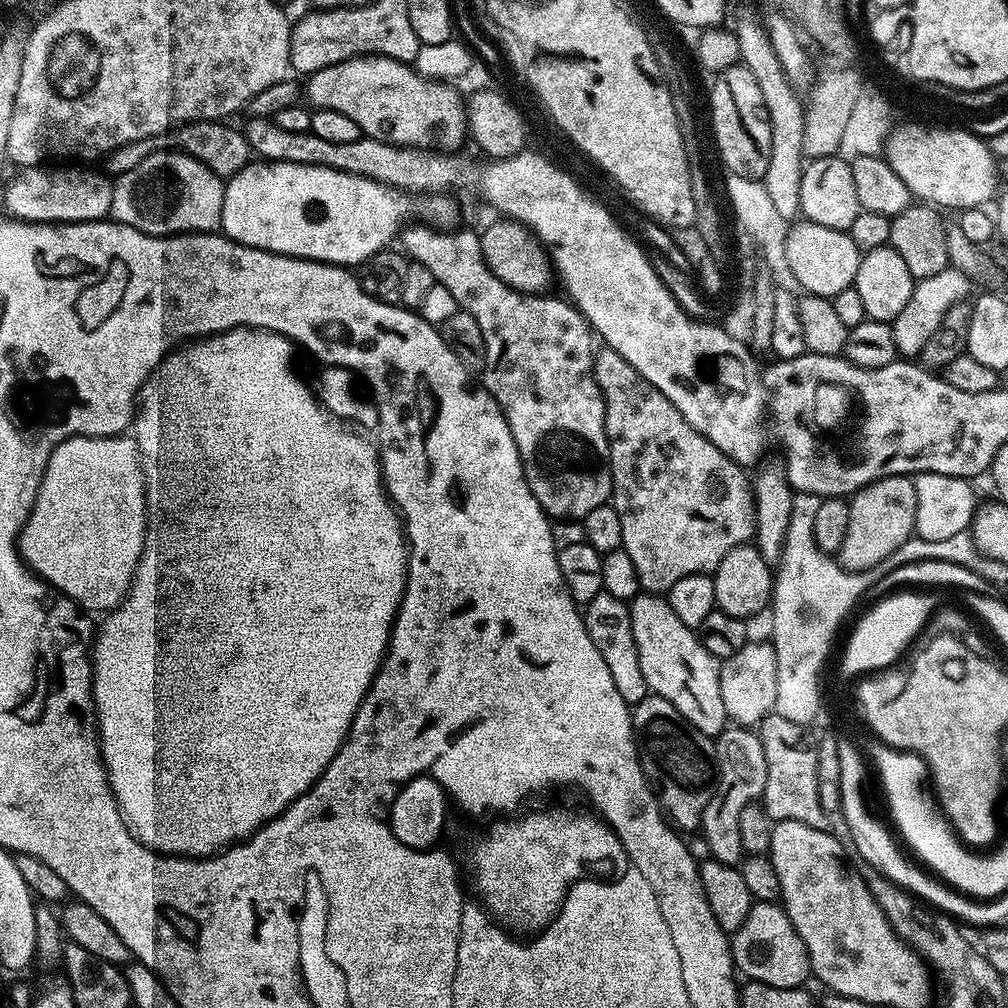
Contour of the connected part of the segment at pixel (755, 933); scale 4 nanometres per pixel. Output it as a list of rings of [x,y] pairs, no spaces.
[[[753,903],[750,914],[746,914],[746,922],[742,922],[738,931],[731,933],[730,943],[733,965],[741,973],[744,971],[749,981],[757,980],[775,988],[799,988],[807,985],[812,976],[806,946],[779,903]]]

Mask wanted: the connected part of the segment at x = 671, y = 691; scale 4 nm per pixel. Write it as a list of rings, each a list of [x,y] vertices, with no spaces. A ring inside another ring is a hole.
[[[641,591],[628,604],[630,612],[630,626],[634,626],[634,646],[638,646],[638,663],[642,666],[642,678],[646,678],[649,689],[655,695],[666,698],[682,718],[686,718],[702,734],[717,737],[724,731],[729,723],[726,714],[726,706],[722,706],[722,690],[720,689],[720,665],[721,661],[702,646],[699,635],[693,629],[686,626],[686,622],[678,619],[678,614],[670,610],[667,599],[663,595]]]

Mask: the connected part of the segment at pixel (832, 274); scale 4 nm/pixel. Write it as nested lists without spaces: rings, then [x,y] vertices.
[[[801,219],[787,229],[784,240],[786,259],[801,289],[810,296],[829,298],[842,294],[842,290],[856,283],[861,252],[847,232],[834,230],[830,226],[818,226],[814,222]]]

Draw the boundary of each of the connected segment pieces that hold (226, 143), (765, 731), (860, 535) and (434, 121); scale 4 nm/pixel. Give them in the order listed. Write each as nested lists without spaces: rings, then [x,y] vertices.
[[[195,120],[193,124],[181,124],[175,131],[169,130],[162,136],[151,136],[145,140],[135,140],[129,144],[124,144],[121,148],[116,148],[109,152],[103,161],[102,168],[109,177],[115,178],[123,174],[126,170],[134,170],[142,158],[146,158],[155,152],[166,152],[175,150],[185,152],[187,156],[193,156],[198,162],[202,162],[214,174],[222,178],[227,178],[238,174],[250,163],[253,155],[252,147],[248,145],[248,137],[243,131],[231,128],[231,123],[217,122],[215,120]]]
[[[769,714],[760,721],[758,735],[762,742],[762,754],[766,754],[768,769],[766,770],[766,786],[762,803],[768,816],[777,820],[793,820],[806,826],[814,826],[827,832],[830,829],[830,818],[826,810],[822,810],[822,802],[818,798],[818,747],[817,741],[808,737],[809,729],[798,722],[790,722],[790,718],[782,718]]]
[[[883,476],[855,493],[848,509],[850,526],[846,526],[846,538],[842,538],[838,559],[850,572],[865,572],[890,558],[902,542],[912,539],[916,530],[915,479],[912,476]]]
[[[357,56],[354,60],[338,62],[307,77],[306,100],[313,109],[338,110],[346,118],[358,122],[361,133],[369,140],[381,140],[403,148],[430,148],[438,152],[455,153],[469,139],[468,110],[459,87],[442,80],[427,80],[411,63],[389,56]]]

